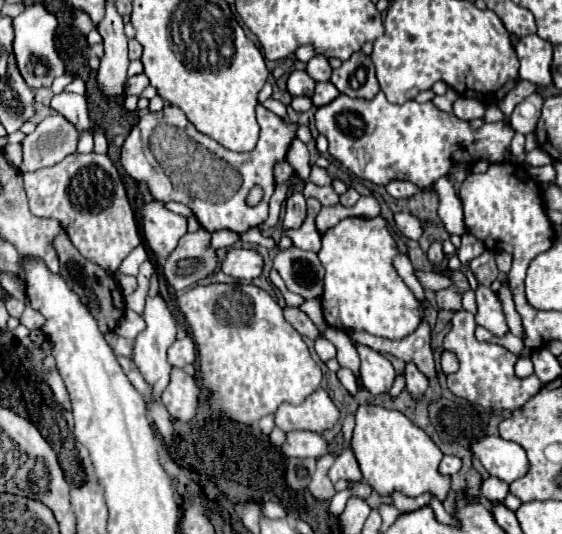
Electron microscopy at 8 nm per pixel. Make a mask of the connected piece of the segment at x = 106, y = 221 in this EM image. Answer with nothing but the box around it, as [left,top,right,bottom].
[24,155,140,273]

